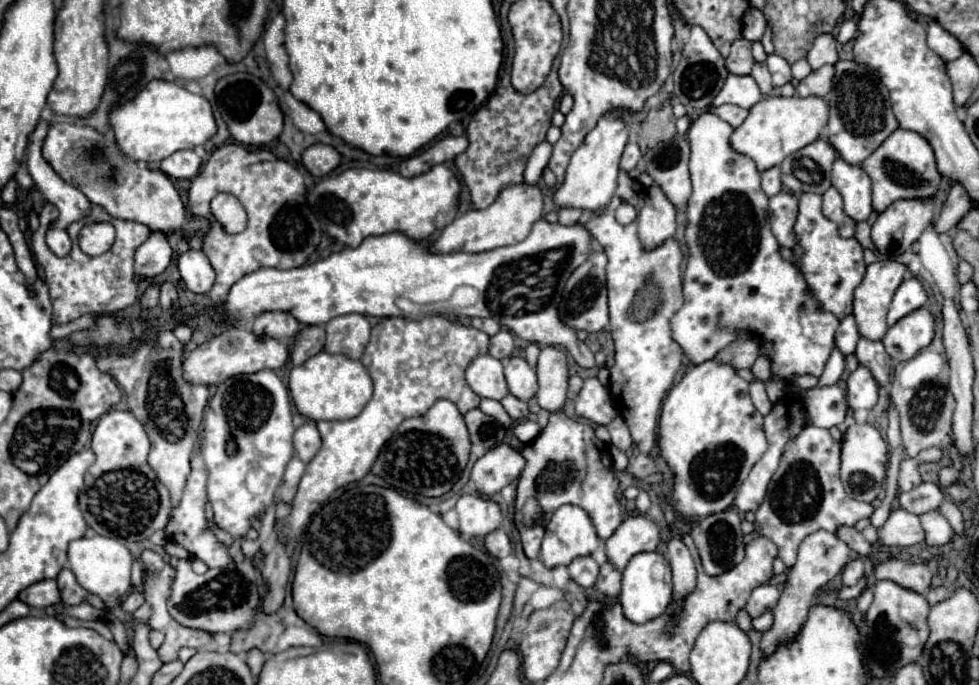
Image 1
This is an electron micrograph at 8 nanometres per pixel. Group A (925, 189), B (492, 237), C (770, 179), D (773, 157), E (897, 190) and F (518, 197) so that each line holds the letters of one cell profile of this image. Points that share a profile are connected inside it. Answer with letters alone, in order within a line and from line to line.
A E
B F
C
D

